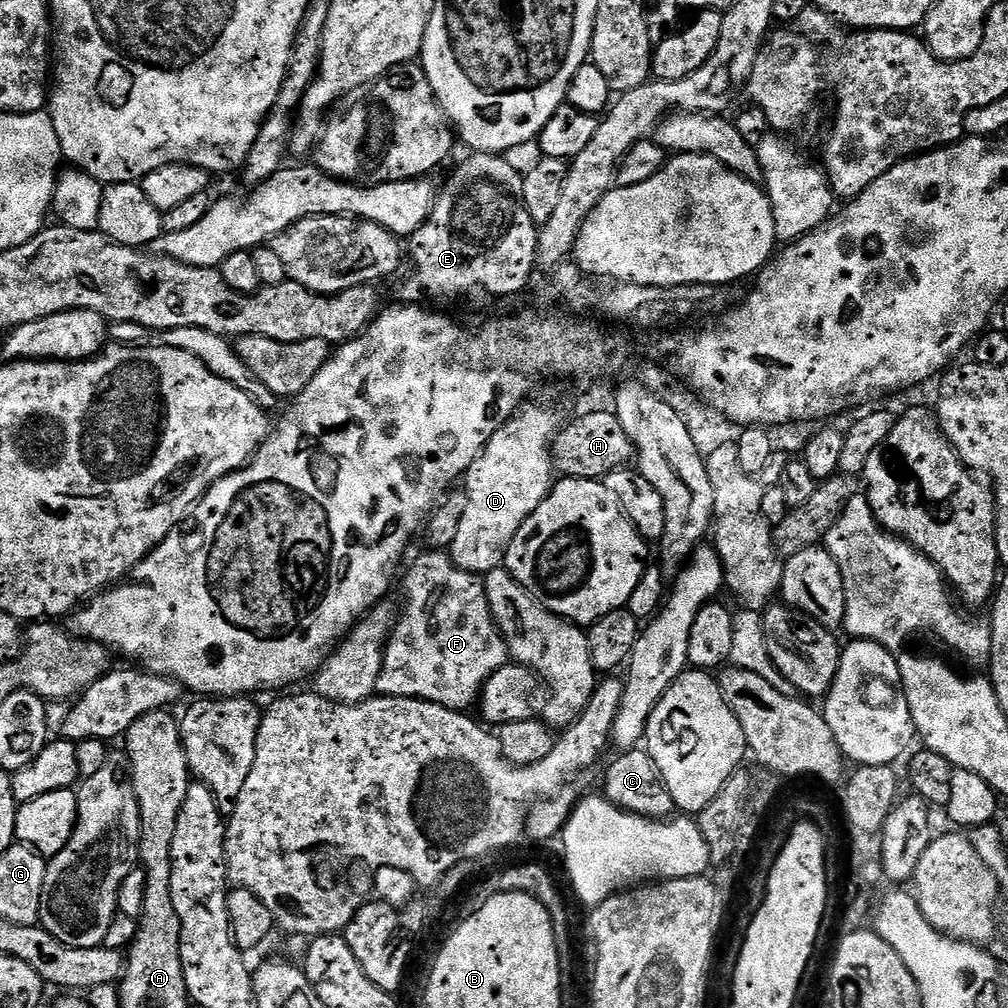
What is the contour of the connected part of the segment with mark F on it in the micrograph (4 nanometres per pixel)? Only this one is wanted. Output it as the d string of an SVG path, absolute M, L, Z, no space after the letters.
M428 550L425 556L420 556L412 564L412 569L404 576L404 592L408 595L408 605L404 608L404 613L399 613L395 621L392 635L389 636L387 644L384 645L384 661L382 670L378 674L376 692L381 696L401 696L402 698L414 698L415 700L425 700L434 702L438 706L446 706L457 710L468 710L468 707L475 705L480 699L480 690L484 687L486 678L494 674L504 664L509 663L508 647L502 638L502 634L496 629L496 623L492 617L490 606L486 602L486 590L484 589L483 579L477 573L462 570L452 561L451 555L444 550Z

